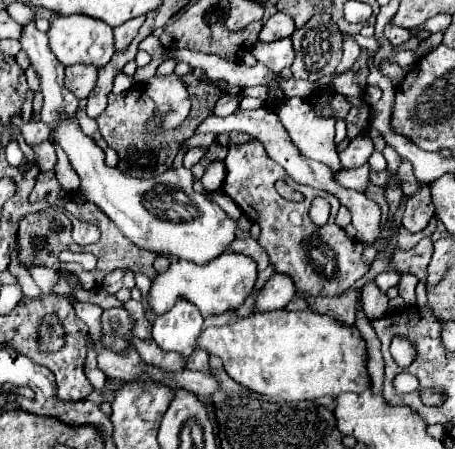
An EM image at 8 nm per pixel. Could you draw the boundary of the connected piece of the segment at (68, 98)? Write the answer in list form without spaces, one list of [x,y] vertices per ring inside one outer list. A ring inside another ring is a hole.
[[[35,21],[23,25],[23,33],[19,37],[21,49],[31,59],[33,69],[41,77],[41,93],[43,93],[43,109],[41,119],[53,127],[59,113],[65,111],[75,115],[77,111],[77,97],[63,85],[65,65],[57,61],[57,57],[49,49],[47,35],[35,29]]]

